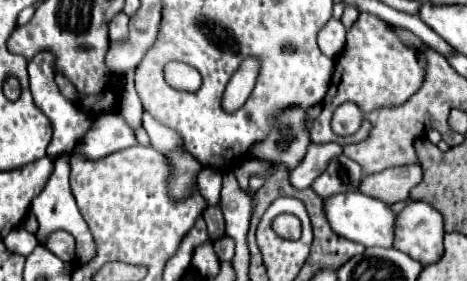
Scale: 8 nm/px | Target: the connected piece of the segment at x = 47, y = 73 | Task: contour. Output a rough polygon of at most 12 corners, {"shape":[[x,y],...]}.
{"shape":[[56,56],[28,62],[36,106],[52,120],[48,158],[68,154],[90,130],[92,114],[66,100],[56,82]]}

